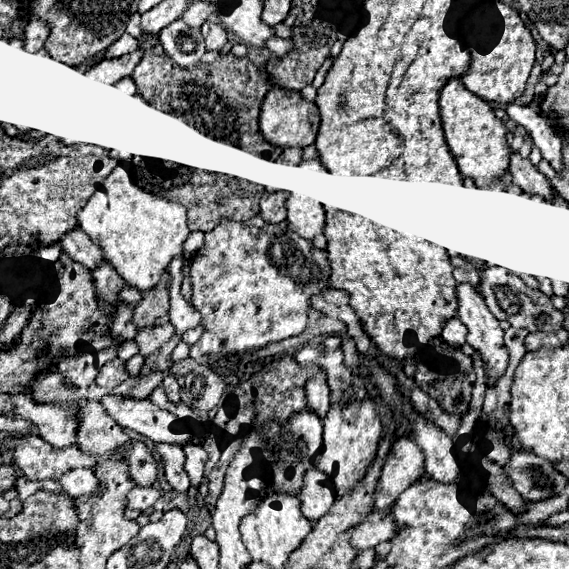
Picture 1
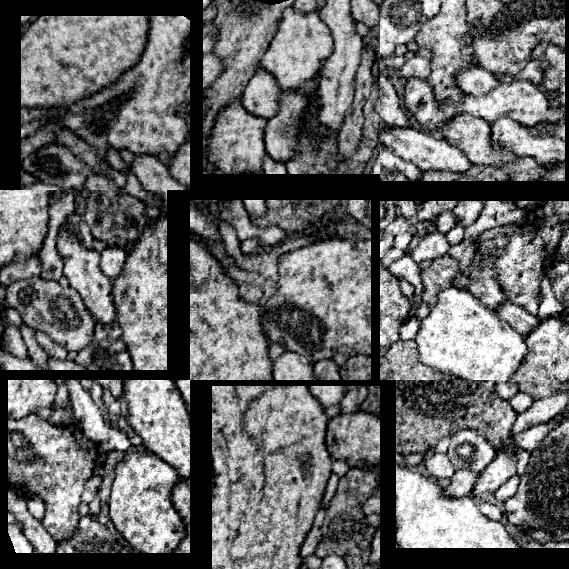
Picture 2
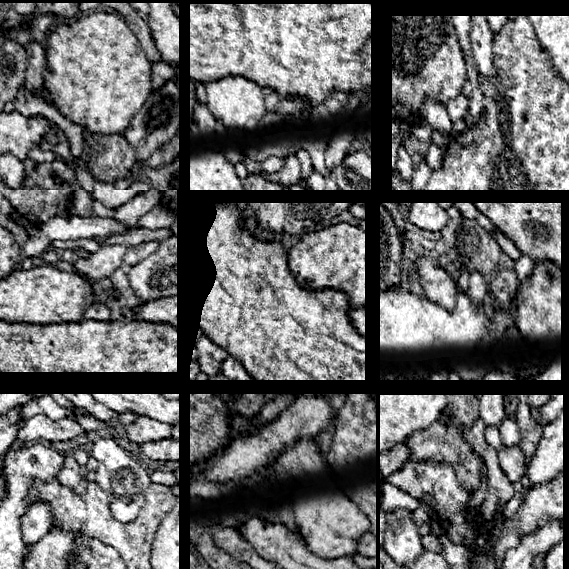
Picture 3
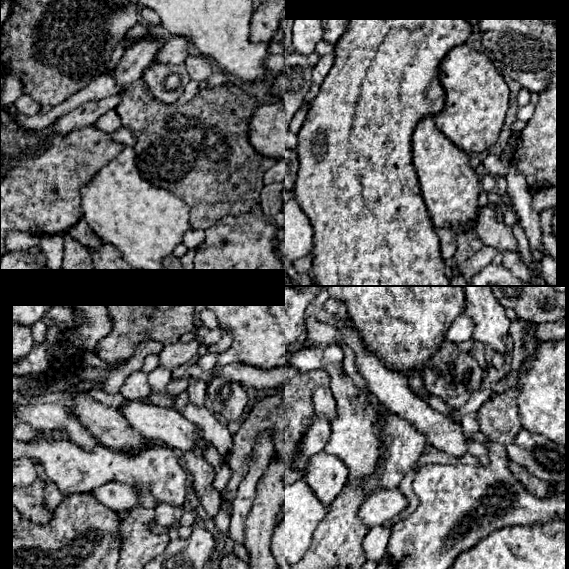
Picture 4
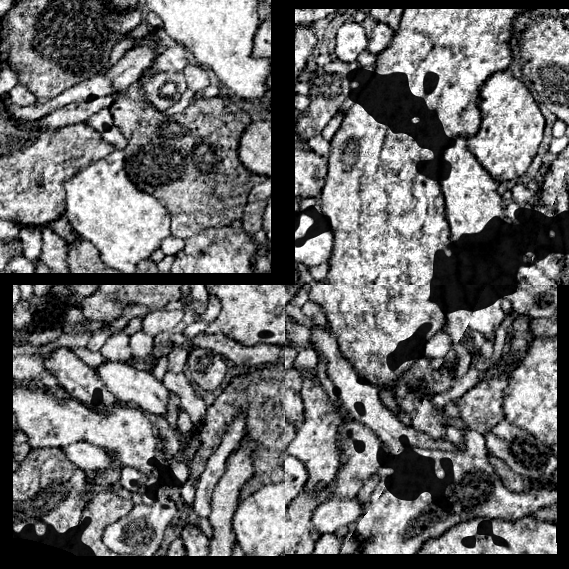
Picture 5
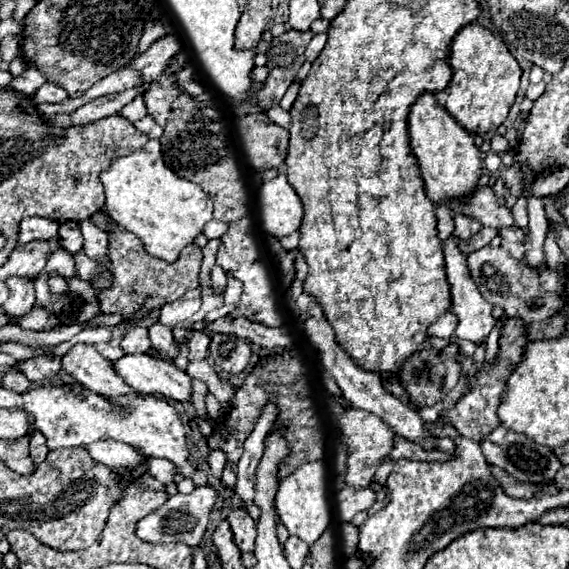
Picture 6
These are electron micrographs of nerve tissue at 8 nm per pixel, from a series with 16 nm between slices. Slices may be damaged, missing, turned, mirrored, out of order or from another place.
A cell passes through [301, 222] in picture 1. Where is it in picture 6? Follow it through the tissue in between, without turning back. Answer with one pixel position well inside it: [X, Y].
[277, 211]

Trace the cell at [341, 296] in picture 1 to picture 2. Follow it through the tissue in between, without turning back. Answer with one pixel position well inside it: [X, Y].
[249, 293]

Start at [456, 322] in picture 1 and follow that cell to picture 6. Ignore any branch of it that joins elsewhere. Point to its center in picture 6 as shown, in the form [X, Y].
[444, 327]

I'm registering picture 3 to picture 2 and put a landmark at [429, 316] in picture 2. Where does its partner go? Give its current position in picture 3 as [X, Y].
[236, 175]

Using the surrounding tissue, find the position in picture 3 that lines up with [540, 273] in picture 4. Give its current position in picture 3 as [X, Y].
[152, 231]

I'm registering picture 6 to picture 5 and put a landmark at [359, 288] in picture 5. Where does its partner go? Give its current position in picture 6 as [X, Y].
[357, 275]

